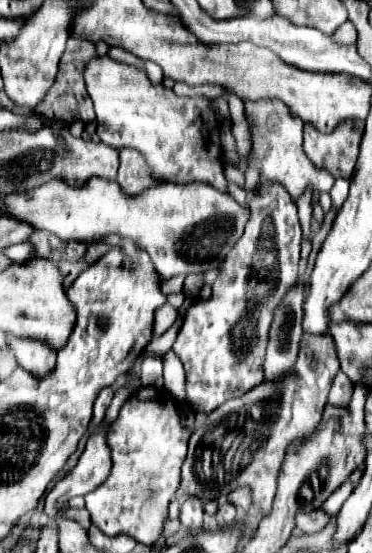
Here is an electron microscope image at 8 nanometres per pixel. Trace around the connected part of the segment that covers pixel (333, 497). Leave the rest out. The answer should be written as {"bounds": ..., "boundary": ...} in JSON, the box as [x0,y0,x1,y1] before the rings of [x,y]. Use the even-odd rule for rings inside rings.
{"bounds":[319,481,353,517],"boundary":[[[345,481],[335,493],[331,493],[329,495],[329,499],[319,507],[321,511],[325,511],[329,517],[335,517],[337,513],[339,513],[339,509],[343,507],[343,503],[347,501],[347,497],[351,495],[351,491],[353,491],[353,485],[351,485],[351,481]]]}

